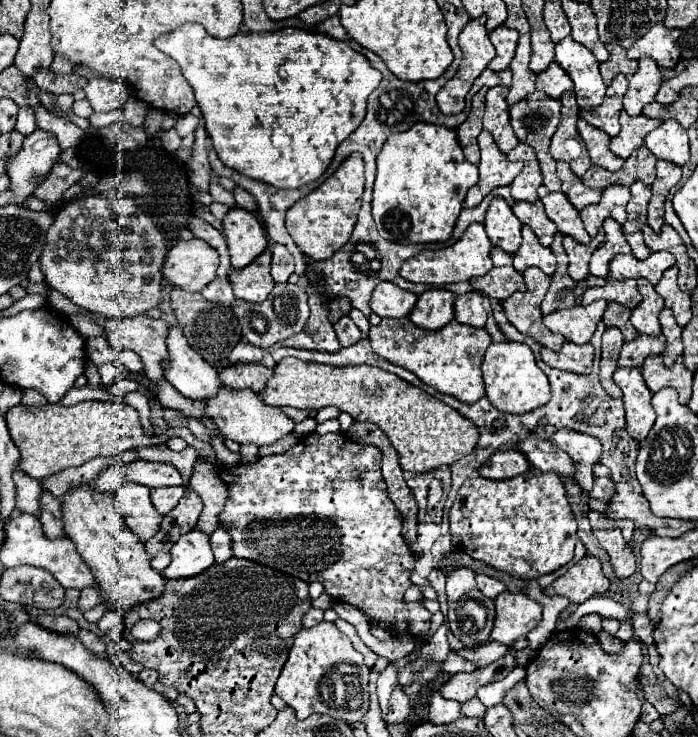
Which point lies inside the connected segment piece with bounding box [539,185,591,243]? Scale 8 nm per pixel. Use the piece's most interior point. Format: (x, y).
(558, 208)

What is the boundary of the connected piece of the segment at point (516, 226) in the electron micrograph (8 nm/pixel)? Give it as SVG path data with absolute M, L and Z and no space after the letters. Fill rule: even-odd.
M495 197L485 215L485 229L495 247L515 253L521 245L521 221L513 215L505 199Z

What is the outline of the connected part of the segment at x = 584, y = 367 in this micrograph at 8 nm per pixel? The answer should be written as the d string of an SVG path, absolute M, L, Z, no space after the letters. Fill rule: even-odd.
M567 341L559 353L553 351L553 349L543 347L541 349L541 359L549 367L587 375L591 371L591 363L593 363L593 345L591 343L575 345L575 343Z

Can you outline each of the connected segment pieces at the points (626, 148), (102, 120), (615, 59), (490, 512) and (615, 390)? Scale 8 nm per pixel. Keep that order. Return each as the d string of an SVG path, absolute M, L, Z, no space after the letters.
M645 115L637 117L625 117L621 123L619 135L611 139L611 151L623 159L627 159L635 149L643 145L643 139L647 133L657 129L661 125L661 119L649 119Z
M119 109L119 111L113 111L113 113L93 113L91 115L91 119L89 119L89 123L91 123L91 127L109 127L109 125L113 125L115 121L119 121L123 117L123 111Z
M609 55L609 59L599 65L601 77L603 77L605 85L609 85L611 79L613 79L615 75L619 75L619 73L623 73L623 75L627 75L627 77L633 75L633 73L635 73L635 67L637 67L637 61L631 61L631 59L625 57L625 55Z
M535 467L505 481L467 479L451 507L449 521L457 551L518 579L537 579L569 563L577 541L577 521L561 479Z
M607 327L607 331L603 333L603 353L601 353L601 385L603 389L611 395L611 397L621 397L621 389L617 387L617 383L613 381L613 373L617 369L617 359L619 359L619 351L623 345L623 335L619 329L615 327Z

